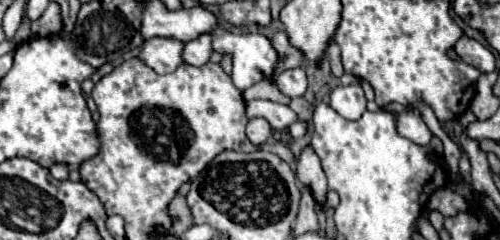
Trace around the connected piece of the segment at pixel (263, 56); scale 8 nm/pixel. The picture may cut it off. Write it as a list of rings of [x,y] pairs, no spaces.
[[[217,34],[213,36],[213,50],[229,54],[233,60],[233,84],[239,90],[251,88],[255,82],[271,78],[279,60],[269,38],[261,34]]]

